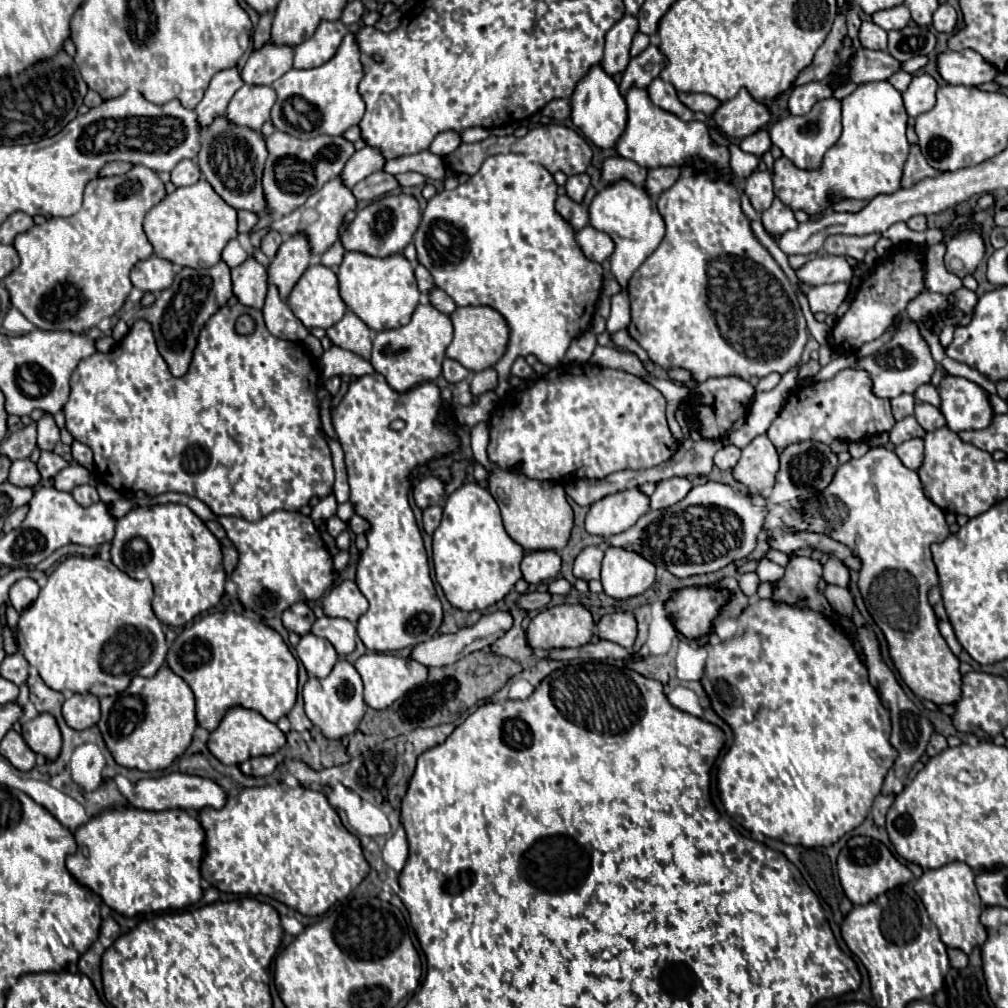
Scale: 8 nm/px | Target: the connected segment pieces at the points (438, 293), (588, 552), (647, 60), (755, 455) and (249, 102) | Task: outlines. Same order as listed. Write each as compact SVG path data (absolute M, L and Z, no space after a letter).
M435 288L435 292L431 292L429 302L431 302L439 312L443 312L443 314L447 314L447 316L451 316L453 310L457 308L457 304L451 300L451 296L447 296L441 288Z
M585 546L579 556L575 558L575 566L573 566L573 574L575 578L583 578L583 580L599 580L599 572L601 572L601 558L603 558L603 550L597 546Z
M651 44L639 56L631 58L627 70L623 72L623 80L619 84L619 90L625 94L629 90L629 86L647 88L651 84L651 80L657 78L665 66L667 66L667 56L659 50L659 46Z
M761 434L749 446L743 448L733 478L753 492L767 496L775 484L775 472L779 470L777 450L771 440Z
M241 86L227 106L227 118L239 126L249 126L261 130L269 120L271 108L275 104L275 90L271 86Z

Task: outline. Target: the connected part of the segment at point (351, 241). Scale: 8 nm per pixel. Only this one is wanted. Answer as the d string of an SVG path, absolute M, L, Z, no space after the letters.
M411 194L385 196L357 212L355 220L343 230L341 242L343 242L345 250L365 252L369 256L383 258L389 254L403 252L405 246L413 240L413 234L417 232L419 224L421 224L421 208L419 208L419 202L415 196L411 196Z

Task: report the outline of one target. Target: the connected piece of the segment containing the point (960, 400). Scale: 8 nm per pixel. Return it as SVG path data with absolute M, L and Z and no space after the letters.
M947 376L939 386L941 396L941 414L947 420L947 426L953 432L961 430L981 430L991 422L993 410L987 400L987 392L957 376Z

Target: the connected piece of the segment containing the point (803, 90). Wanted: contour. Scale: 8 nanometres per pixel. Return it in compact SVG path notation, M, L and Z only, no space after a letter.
M807 82L803 86L795 86L789 96L789 112L799 116L807 114L815 102L825 100L833 94L831 88L827 88L825 82Z

